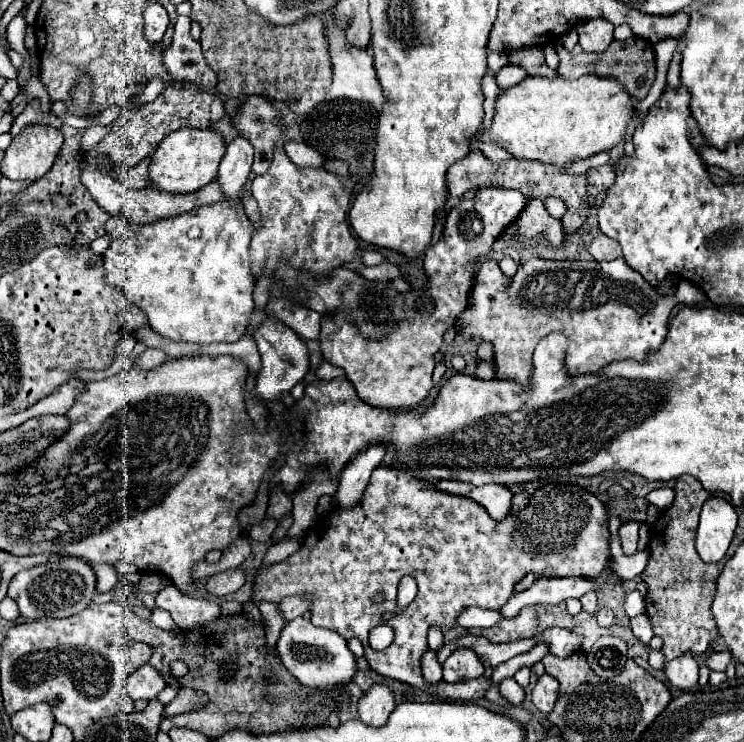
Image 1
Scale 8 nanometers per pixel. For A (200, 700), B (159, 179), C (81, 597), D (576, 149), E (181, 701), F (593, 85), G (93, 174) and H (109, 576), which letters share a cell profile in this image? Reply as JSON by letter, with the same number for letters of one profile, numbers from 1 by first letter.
{"A":1,"B":2,"C":3,"D":4,"E":1,"F":4,"G":5,"H":6}

